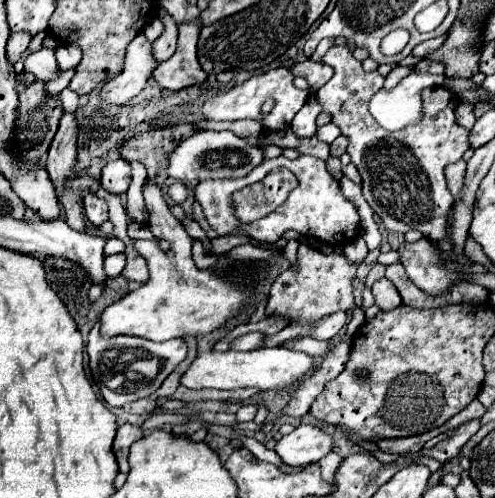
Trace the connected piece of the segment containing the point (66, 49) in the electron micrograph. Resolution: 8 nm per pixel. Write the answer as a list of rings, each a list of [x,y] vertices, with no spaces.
[[[72,44],[59,46],[56,51],[56,59],[61,71],[78,65],[82,58],[81,49]]]

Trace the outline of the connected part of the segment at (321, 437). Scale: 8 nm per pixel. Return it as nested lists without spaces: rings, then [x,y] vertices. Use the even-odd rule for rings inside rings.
[[[298,425],[290,435],[276,443],[276,453],[292,467],[320,461],[332,451],[334,437],[314,425]]]

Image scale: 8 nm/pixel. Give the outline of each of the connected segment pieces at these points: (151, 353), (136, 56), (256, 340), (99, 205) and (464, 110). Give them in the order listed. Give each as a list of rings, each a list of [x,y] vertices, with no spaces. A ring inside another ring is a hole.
[[[98,321],[94,323],[90,335],[88,335],[88,345],[86,351],[90,355],[90,371],[94,377],[94,383],[98,385],[104,401],[110,407],[122,407],[124,403],[142,399],[158,391],[162,381],[186,359],[188,345],[184,339],[174,339],[174,341],[164,341],[164,343],[154,343],[148,339],[138,339],[132,335],[114,335],[112,339],[102,339]],[[154,361],[158,363],[158,369],[154,369],[154,375],[150,373],[138,373],[136,363],[148,363]]]
[[[140,33],[126,49],[124,71],[102,87],[100,99],[114,105],[124,105],[132,101],[146,87],[156,67],[158,59],[154,57],[152,43],[144,37],[144,33]]]
[[[246,333],[242,337],[238,337],[236,341],[232,341],[232,349],[234,351],[250,351],[250,349],[258,349],[266,343],[266,335],[264,333]]]
[[[88,193],[88,195],[84,197],[84,211],[86,211],[88,221],[90,221],[92,225],[96,225],[96,227],[98,227],[102,221],[108,219],[108,203],[106,203],[104,199],[92,195],[92,193]]]
[[[458,105],[456,107],[456,119],[462,127],[466,129],[472,129],[474,121],[476,121],[476,115],[474,115],[474,105]]]

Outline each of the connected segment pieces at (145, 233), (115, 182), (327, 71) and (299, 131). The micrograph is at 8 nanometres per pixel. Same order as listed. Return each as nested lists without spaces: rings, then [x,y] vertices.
[[[136,222],[128,225],[127,233],[131,239],[154,239],[148,226]]]
[[[116,159],[106,163],[106,167],[102,169],[100,175],[100,185],[104,189],[108,189],[110,193],[124,193],[130,185],[130,163],[124,159]]]
[[[306,59],[302,63],[294,63],[290,67],[290,71],[292,71],[294,77],[306,77],[306,81],[310,83],[312,93],[316,93],[334,73],[332,67],[328,67],[324,63],[314,63],[312,59]]]
[[[308,97],[306,105],[296,113],[292,121],[292,131],[298,137],[312,137],[316,133],[316,117],[320,113],[320,105],[316,97]]]

